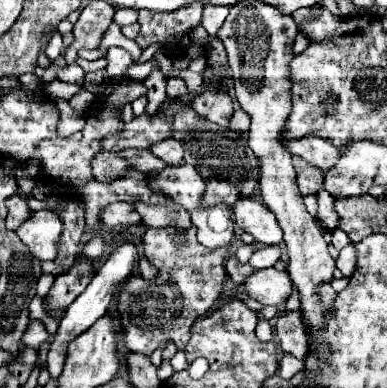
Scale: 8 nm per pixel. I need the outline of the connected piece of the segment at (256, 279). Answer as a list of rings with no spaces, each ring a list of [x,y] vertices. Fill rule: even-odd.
[[[272,266],[254,270],[244,282],[244,292],[264,306],[278,306],[288,300],[292,286],[288,272],[280,272]]]

